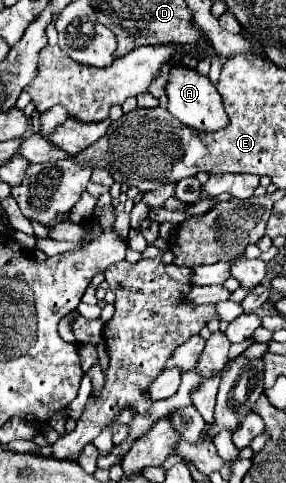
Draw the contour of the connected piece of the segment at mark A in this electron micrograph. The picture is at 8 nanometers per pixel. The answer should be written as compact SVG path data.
M173 65L169 71L169 81L165 87L167 99L169 99L169 107L167 111L179 119L183 125L201 131L201 133L213 133L213 131L221 131L229 125L229 117L225 113L223 107L223 99L219 95L219 91L211 85L209 77L197 73L195 69L185 69L185 67L177 67Z

